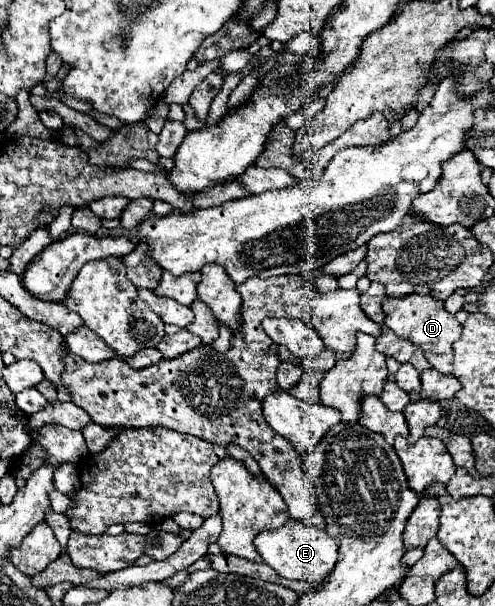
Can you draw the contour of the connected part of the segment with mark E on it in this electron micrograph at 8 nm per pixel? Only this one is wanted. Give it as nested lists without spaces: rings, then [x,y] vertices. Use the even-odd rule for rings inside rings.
[[[288,520],[276,530],[264,530],[254,538],[254,546],[260,552],[262,560],[272,566],[282,578],[288,580],[306,580],[322,582],[338,562],[336,540],[330,538],[324,530],[318,530],[300,520]]]

